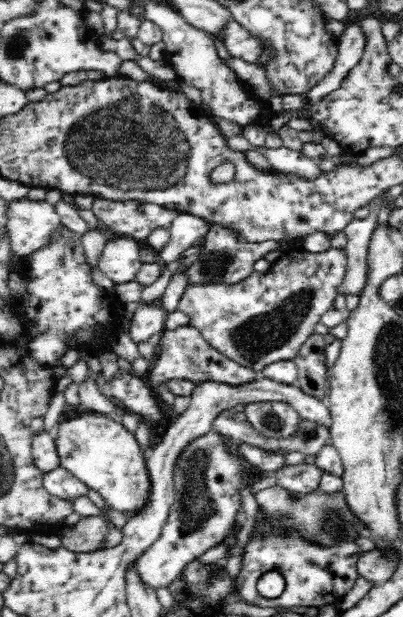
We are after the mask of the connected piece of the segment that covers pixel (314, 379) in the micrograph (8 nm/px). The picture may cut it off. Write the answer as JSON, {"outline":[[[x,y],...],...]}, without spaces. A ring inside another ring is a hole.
{"outline":[[[313,333],[293,359],[297,366],[297,385],[307,395],[325,402],[328,397],[328,373],[331,369],[326,362],[326,349],[327,343],[323,335]]]}

